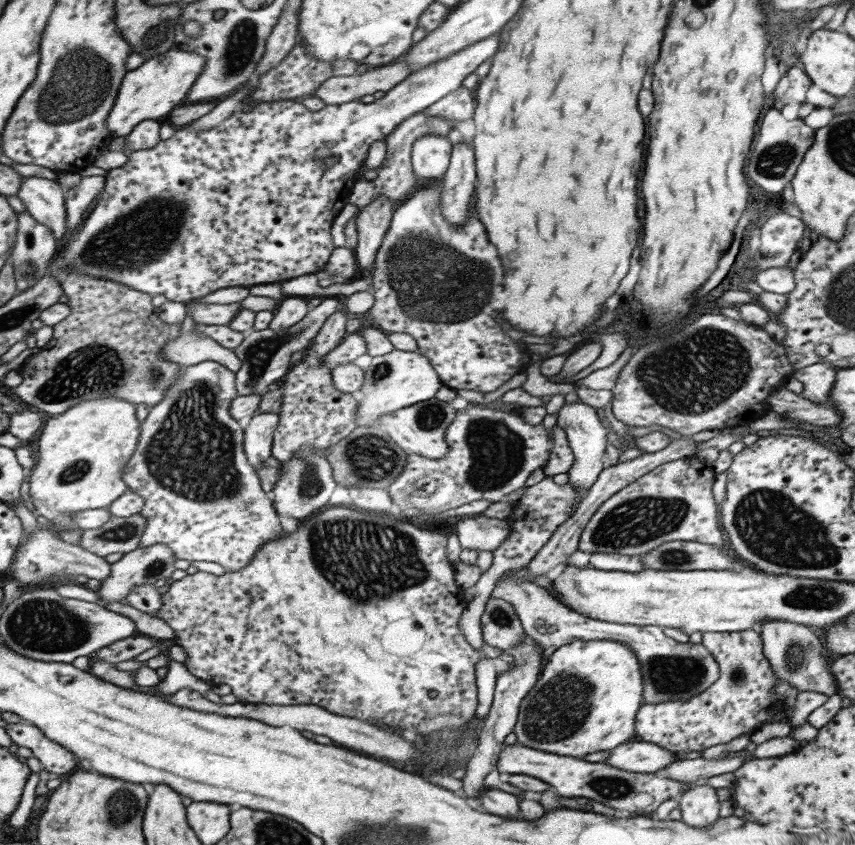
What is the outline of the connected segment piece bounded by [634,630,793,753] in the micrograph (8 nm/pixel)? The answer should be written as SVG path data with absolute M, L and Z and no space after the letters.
M753 630L713 632L703 634L700 643L717 662L719 678L685 701L642 702L634 720L636 740L653 743L668 752L702 752L739 735L749 737L765 723L789 721L793 708L787 708L784 696L772 693L772 687L779 680L763 656L762 640L757 633Z

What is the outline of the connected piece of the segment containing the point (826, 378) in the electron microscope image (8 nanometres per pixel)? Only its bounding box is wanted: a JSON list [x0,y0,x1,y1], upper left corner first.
[792,363,836,403]

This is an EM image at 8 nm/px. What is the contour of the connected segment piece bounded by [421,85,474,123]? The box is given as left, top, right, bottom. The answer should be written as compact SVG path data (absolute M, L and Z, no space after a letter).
M459 85L454 91L447 93L443 98L435 101L421 110L425 115L431 117L441 117L451 122L467 120L473 114L473 98L469 89Z

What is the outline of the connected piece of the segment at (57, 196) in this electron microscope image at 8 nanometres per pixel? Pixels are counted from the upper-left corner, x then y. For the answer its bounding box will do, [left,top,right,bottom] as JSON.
[17,177,66,241]

